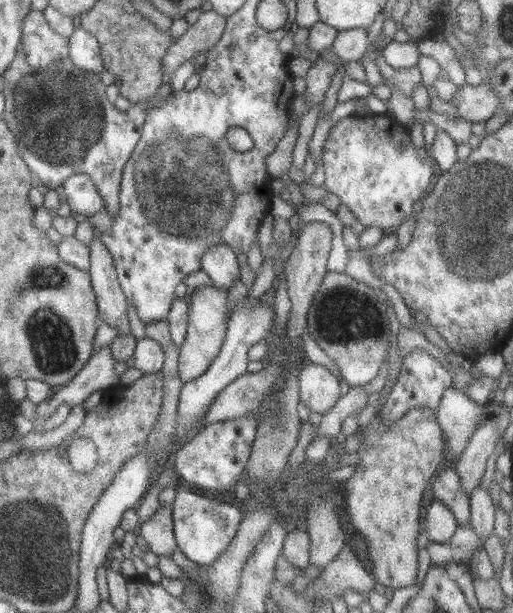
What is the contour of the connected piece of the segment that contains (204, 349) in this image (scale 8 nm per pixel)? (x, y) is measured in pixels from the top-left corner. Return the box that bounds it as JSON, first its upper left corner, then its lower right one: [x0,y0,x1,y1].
[180,287,229,384]

